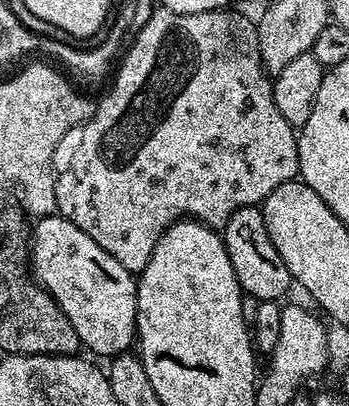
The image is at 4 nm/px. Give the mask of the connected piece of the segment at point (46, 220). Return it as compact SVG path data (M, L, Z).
M58 214L38 217L31 228L29 271L73 322L84 349L114 358L136 343L136 277L117 258L101 250L85 230Z

